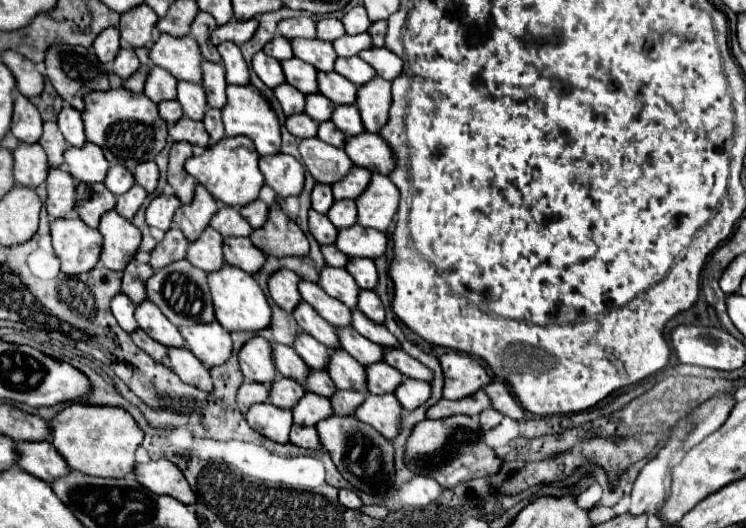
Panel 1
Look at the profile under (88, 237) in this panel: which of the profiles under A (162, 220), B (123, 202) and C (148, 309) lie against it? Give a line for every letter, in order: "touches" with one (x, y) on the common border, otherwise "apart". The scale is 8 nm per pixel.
A: apart
B: apart
C: apart

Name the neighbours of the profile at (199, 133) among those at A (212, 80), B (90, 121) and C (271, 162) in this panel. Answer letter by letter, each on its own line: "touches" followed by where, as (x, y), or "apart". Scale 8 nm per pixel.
A: apart
B: touches (167, 133)
C: apart

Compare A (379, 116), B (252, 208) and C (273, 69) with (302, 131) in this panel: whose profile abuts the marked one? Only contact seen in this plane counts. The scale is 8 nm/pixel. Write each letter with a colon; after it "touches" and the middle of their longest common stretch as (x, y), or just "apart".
A: apart
B: apart
C: apart

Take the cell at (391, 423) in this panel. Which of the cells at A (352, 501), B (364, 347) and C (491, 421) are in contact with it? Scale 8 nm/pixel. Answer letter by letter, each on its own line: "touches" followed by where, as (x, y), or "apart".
A: apart
B: apart
C: apart

